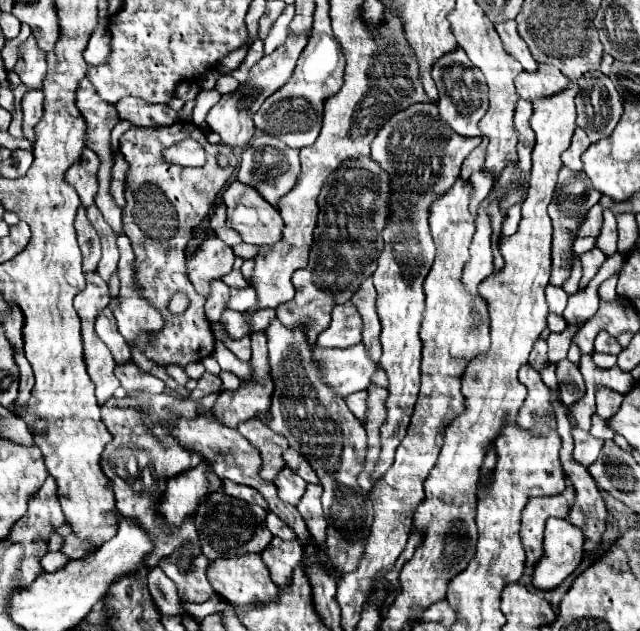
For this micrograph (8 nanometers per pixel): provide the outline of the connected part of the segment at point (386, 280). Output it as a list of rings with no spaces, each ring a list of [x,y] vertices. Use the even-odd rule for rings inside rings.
[[[414,104],[392,116],[380,134],[372,140],[372,158],[390,174],[392,184],[392,214],[384,230],[384,252],[378,258],[378,268],[372,274],[378,292],[376,308],[382,322],[382,358],[380,366],[388,376],[386,420],[380,426],[380,458],[370,472],[370,482],[376,484],[394,462],[394,452],[406,436],[410,416],[418,398],[418,366],[420,366],[420,322],[424,292],[422,282],[434,264],[434,242],[428,228],[430,204],[448,192],[460,174],[464,158],[482,142],[482,138],[466,138],[450,130],[440,116],[436,104]]]

